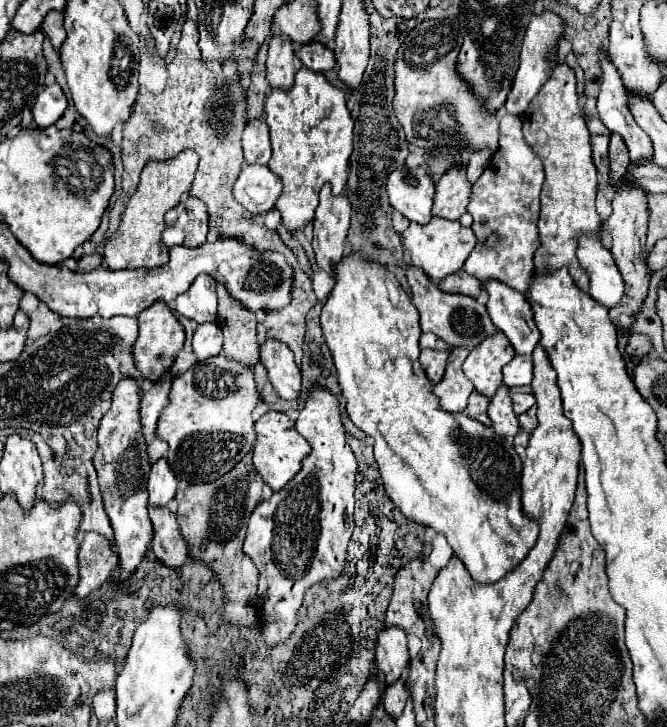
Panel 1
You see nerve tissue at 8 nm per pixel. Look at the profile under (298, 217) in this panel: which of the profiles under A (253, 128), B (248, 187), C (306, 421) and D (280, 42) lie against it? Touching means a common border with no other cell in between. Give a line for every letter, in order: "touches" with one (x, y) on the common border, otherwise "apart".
A: touches (269, 139)
B: touches (280, 181)
C: apart
D: touches (292, 84)

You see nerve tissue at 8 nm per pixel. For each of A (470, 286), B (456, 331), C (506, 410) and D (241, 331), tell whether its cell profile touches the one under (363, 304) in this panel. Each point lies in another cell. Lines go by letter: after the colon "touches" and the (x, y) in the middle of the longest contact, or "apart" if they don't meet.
A: apart
B: touches (417, 312)
C: touches (496, 435)
D: apart

